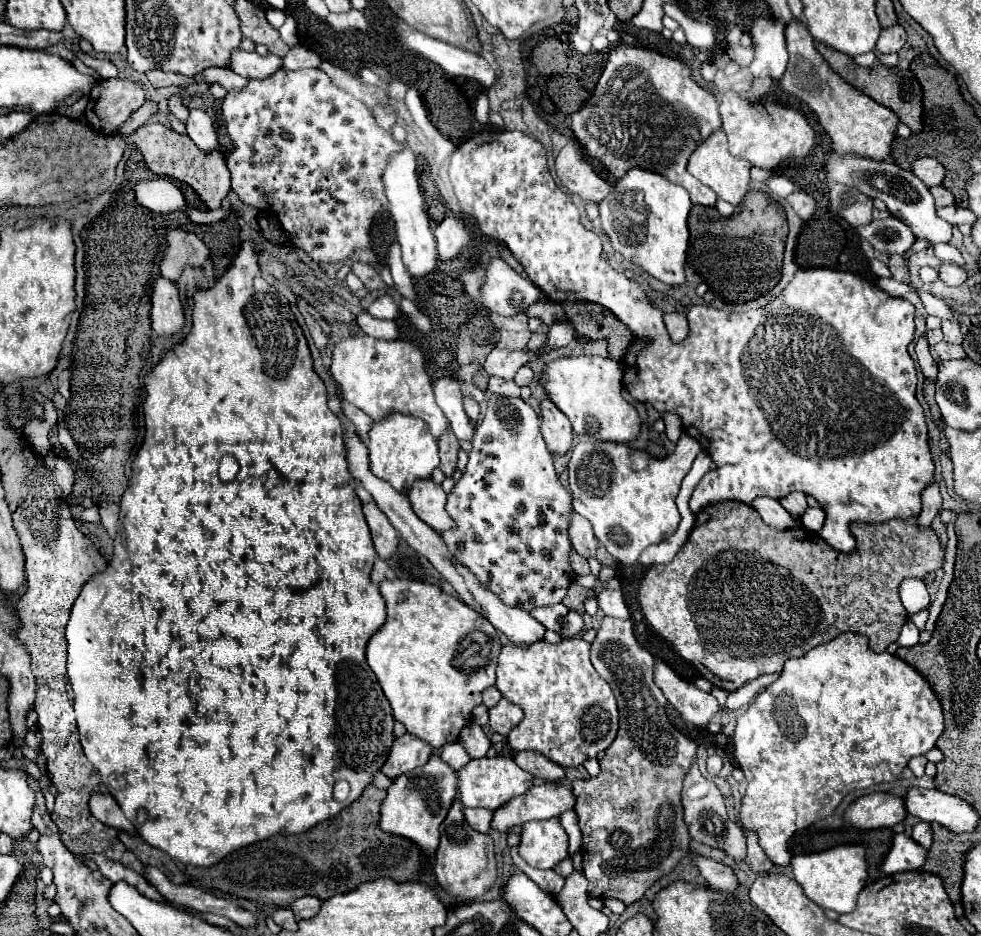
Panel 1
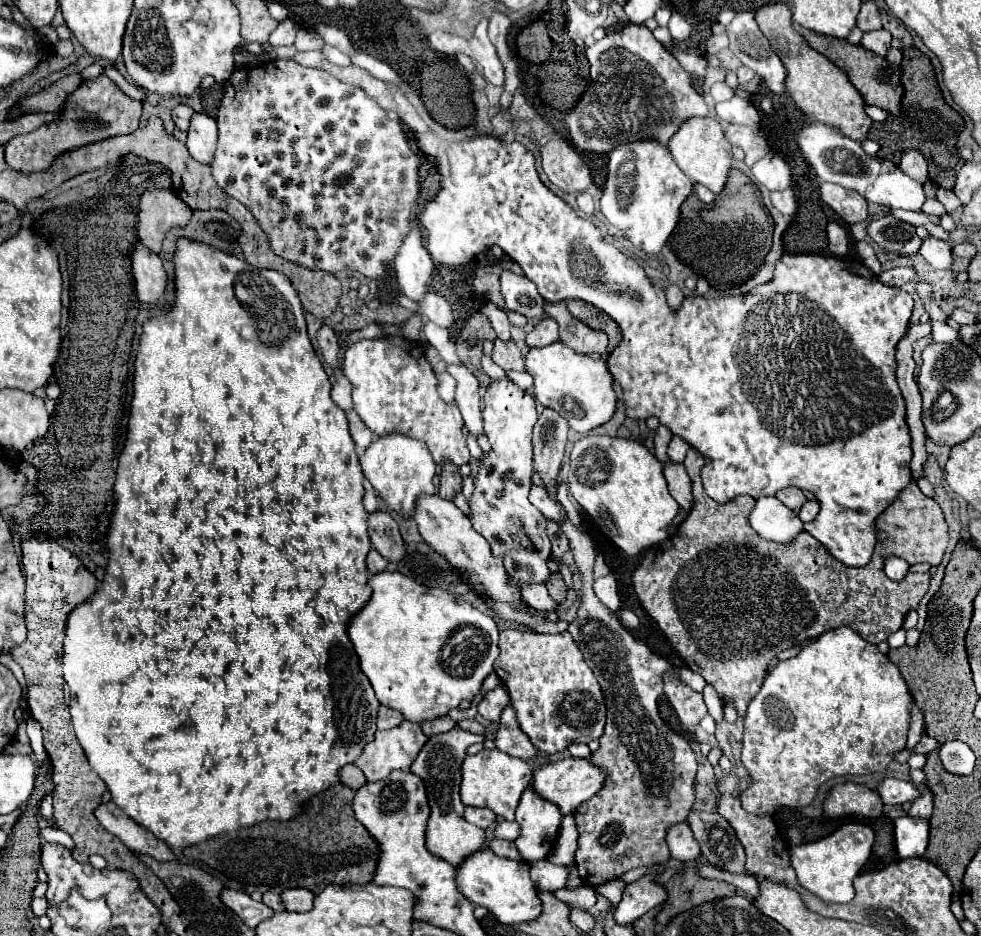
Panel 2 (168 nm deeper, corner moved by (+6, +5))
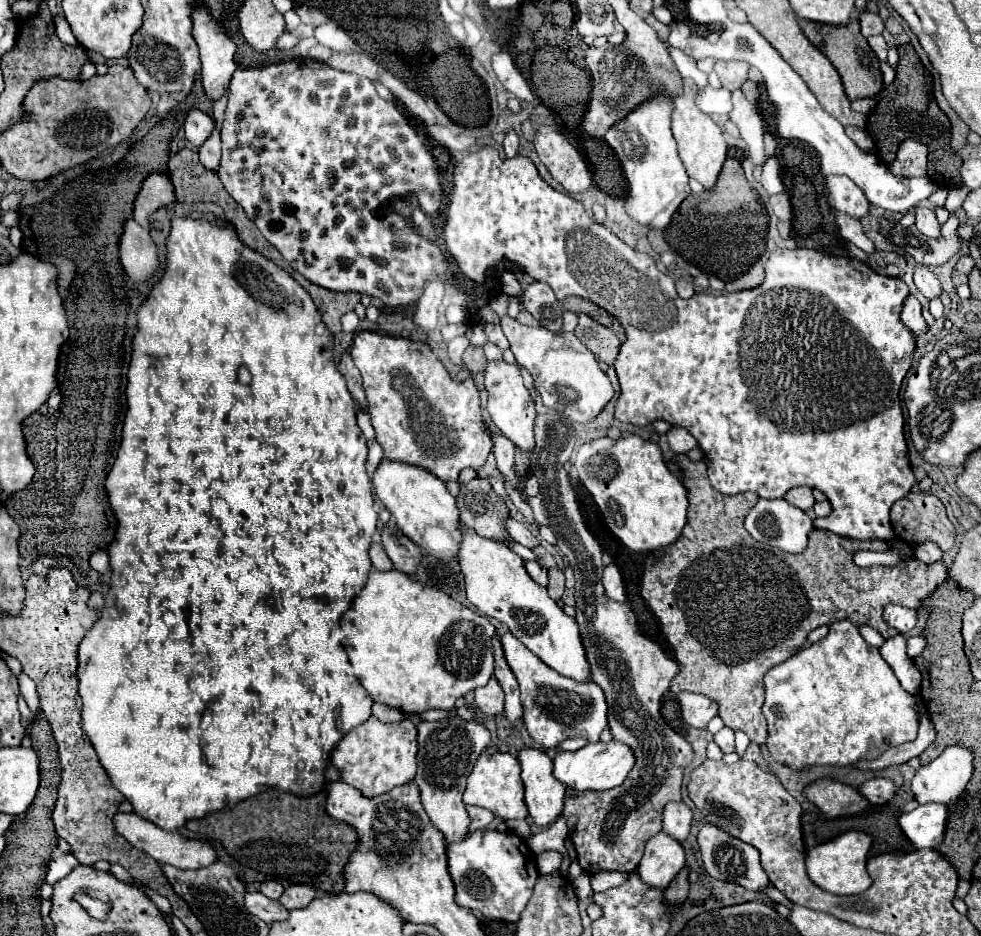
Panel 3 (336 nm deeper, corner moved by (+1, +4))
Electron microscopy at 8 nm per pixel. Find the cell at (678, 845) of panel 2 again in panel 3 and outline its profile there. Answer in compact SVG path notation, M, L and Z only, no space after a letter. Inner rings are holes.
M667 803L663 811L663 833L673 837L679 843L685 843L689 837L693 813L685 803Z

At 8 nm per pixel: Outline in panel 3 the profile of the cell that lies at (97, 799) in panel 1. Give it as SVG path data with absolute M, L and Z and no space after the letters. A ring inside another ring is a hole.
M117 813L113 817L113 823L115 823L117 833L123 835L135 849L145 851L147 855L151 855L159 863L167 863L167 865L173 865L177 869L199 869L199 867L207 867L207 865L211 865L215 861L215 851L213 851L213 847L209 843L191 841L191 839L181 837L179 833L163 831L157 825L149 823L147 819L139 817L135 813Z

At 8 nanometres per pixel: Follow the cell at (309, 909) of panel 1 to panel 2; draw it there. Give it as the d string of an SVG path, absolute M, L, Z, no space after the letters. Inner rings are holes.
M292 888L282 892L282 902L288 912L308 912L312 910L312 900L314 894L304 888Z

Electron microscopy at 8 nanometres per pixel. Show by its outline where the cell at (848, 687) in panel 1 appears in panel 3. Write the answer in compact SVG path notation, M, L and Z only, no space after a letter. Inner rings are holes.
M849 621L833 623L825 639L801 649L765 675L765 705L761 711L769 725L765 745L771 757L795 773L805 773L817 765L849 767L859 761L877 759L889 747L913 741L919 727L915 697L901 687L893 669L883 661L879 649L871 647Z

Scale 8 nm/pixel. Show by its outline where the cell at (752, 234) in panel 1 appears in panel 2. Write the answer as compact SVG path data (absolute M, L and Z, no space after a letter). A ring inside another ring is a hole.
M732 168L724 190L712 204L704 204L690 194L682 204L680 222L670 238L672 252L698 276L702 276L712 288L724 290L730 286L744 284L762 266L764 256L772 246L772 216L762 204L756 184Z

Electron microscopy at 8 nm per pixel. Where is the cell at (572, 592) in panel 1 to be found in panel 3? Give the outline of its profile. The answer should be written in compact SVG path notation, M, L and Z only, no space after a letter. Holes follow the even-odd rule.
M553 567L549 569L549 585L547 585L547 591L549 591L549 597L553 597L555 601L559 601L563 597L563 591L565 591L565 575L561 569Z

